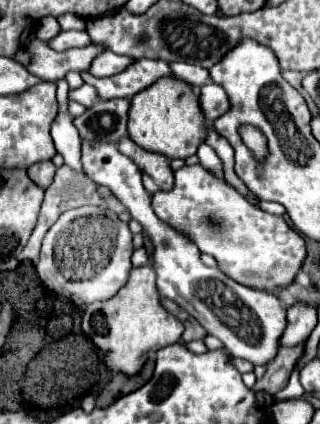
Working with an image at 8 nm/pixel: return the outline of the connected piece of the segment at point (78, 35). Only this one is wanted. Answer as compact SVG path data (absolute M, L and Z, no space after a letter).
M62 31L58 37L50 41L50 45L56 51L64 51L68 47L86 47L86 43L92 43L86 31Z

